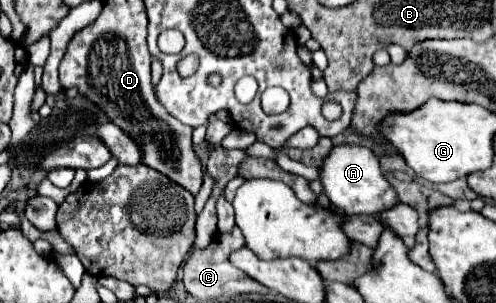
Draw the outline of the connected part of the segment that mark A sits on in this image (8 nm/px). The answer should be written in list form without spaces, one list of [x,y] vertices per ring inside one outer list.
[[[333,145],[319,165],[319,181],[331,205],[349,215],[377,215],[399,201],[379,169],[377,155],[363,145]]]

